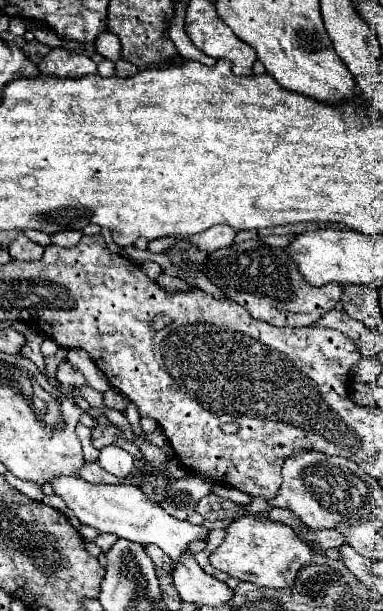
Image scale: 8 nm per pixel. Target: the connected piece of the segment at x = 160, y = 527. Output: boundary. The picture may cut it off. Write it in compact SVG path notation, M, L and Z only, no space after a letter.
M55 476L49 480L49 484L53 492L65 500L67 508L73 510L73 514L81 520L81 524L95 526L99 532L111 532L131 542L155 544L163 552L167 552L167 556L171 556L173 560L179 560L181 552L187 550L189 542L199 538L205 540L209 534L203 526L193 526L185 520L177 520L169 516L163 508L149 502L145 494L139 492L137 486L131 486L131 484L117 484L117 486L91 484L77 476Z

